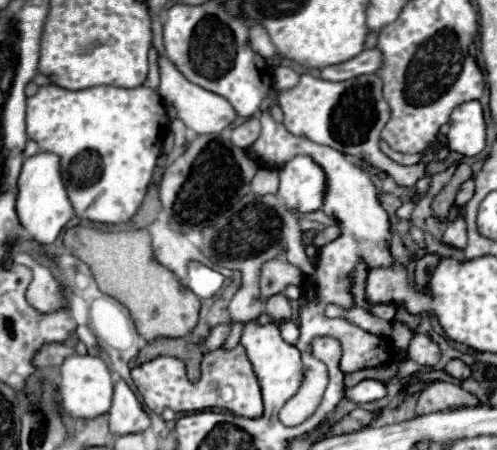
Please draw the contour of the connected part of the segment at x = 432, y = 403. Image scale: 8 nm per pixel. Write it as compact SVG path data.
M436 380L420 392L416 414L422 416L422 414L452 408L452 406L458 408L458 406L474 406L474 404L476 404L476 398L466 390L462 390L458 384Z

